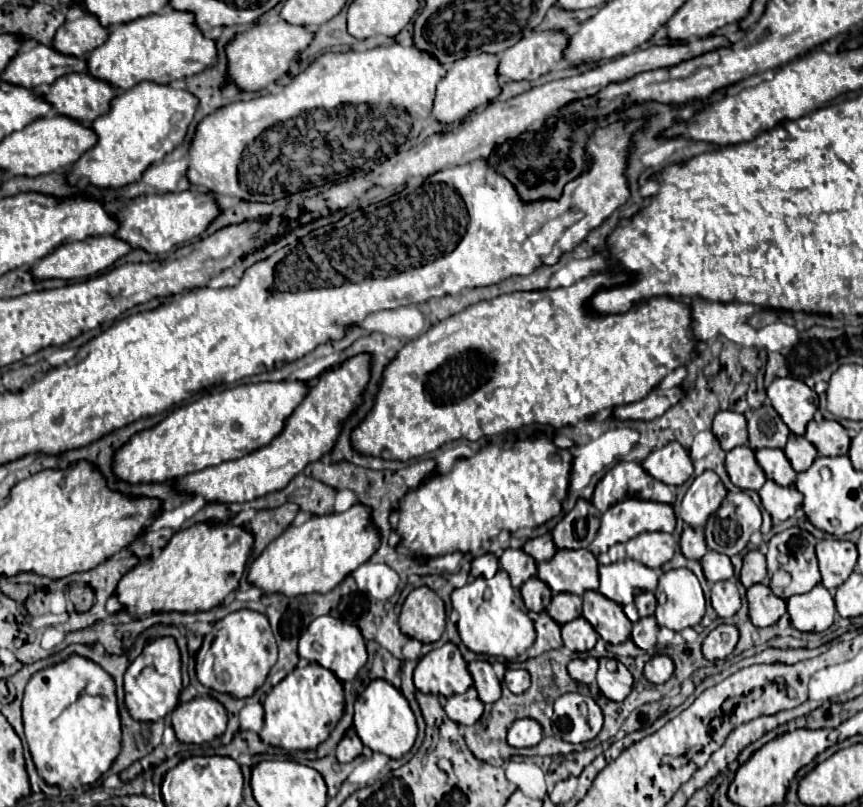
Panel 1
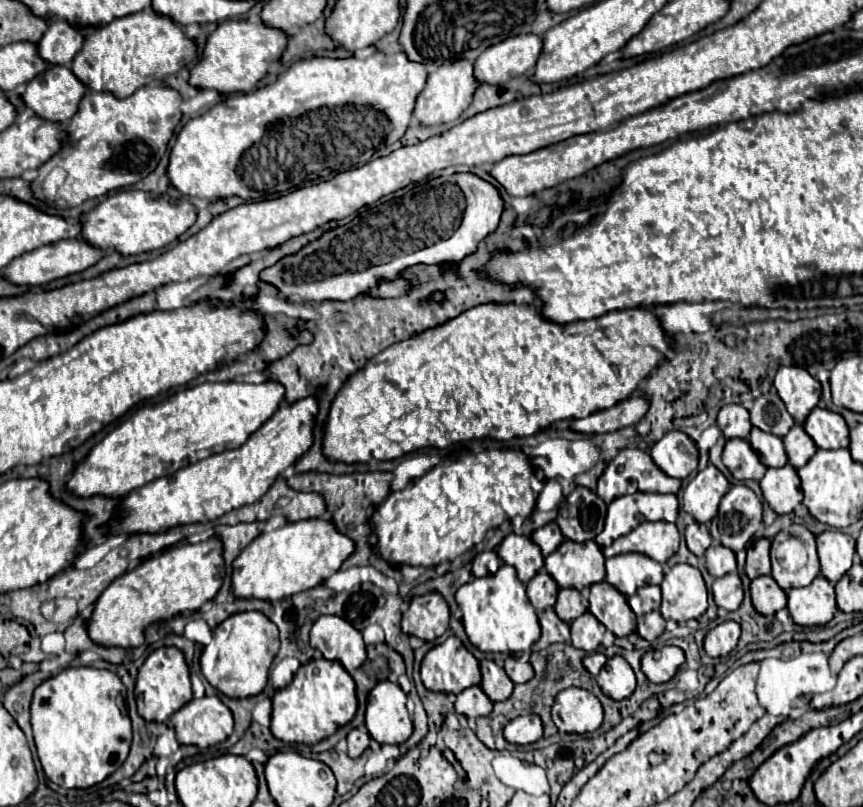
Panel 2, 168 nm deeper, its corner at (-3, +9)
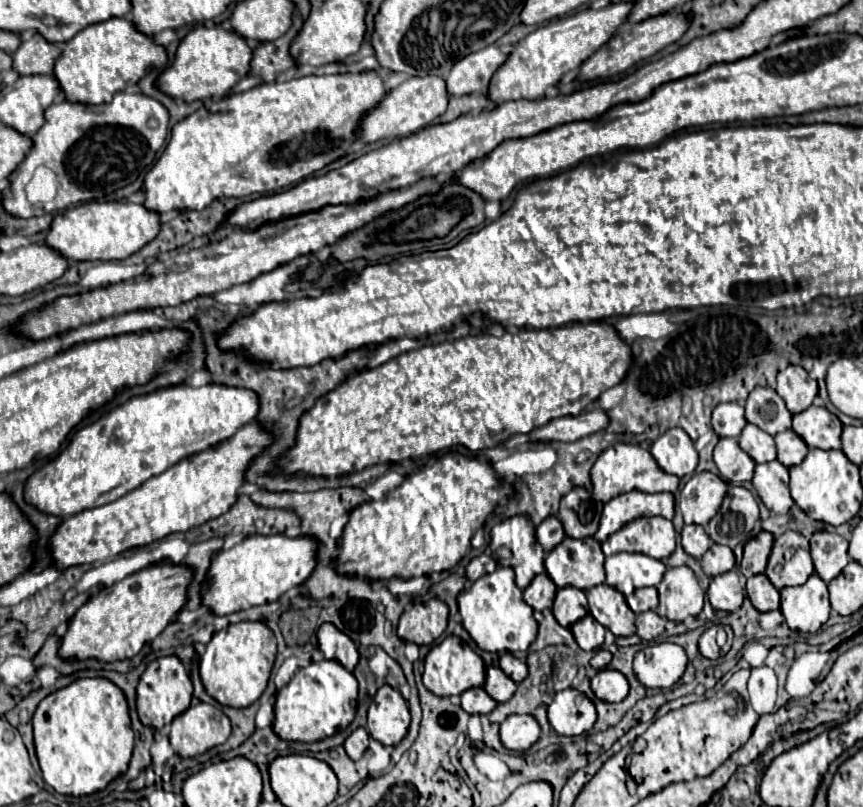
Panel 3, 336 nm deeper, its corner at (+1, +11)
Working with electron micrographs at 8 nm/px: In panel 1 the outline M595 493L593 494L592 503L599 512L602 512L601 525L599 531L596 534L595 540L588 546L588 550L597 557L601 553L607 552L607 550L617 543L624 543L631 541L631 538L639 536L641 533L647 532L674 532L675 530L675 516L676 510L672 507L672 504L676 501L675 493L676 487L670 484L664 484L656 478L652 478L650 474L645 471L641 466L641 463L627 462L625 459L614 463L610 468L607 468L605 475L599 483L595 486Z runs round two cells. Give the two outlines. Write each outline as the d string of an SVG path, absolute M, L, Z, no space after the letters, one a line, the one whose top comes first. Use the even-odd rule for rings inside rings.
M625 459L607 468L594 491L589 503L602 513L616 502L631 498L670 505L676 501L676 487L652 478L641 463L627 462Z
M635 498L616 502L607 512L602 513L601 525L596 534L595 540L588 546L588 550L597 557L617 543L631 541L631 538L647 532L674 532L676 510L670 504L662 502L637 500Z

